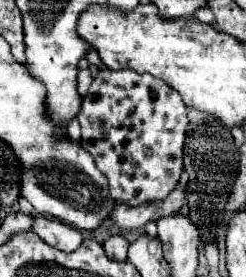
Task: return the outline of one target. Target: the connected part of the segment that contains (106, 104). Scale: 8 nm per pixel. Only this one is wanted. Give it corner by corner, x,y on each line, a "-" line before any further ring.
102,67
94,77
90,91
84,95
78,121
82,127
82,147
94,157
98,171
108,179
110,197
126,207
140,207
144,203
164,201
178,185
184,169
184,141
188,135
186,105
178,91
162,83
150,73
112,71

